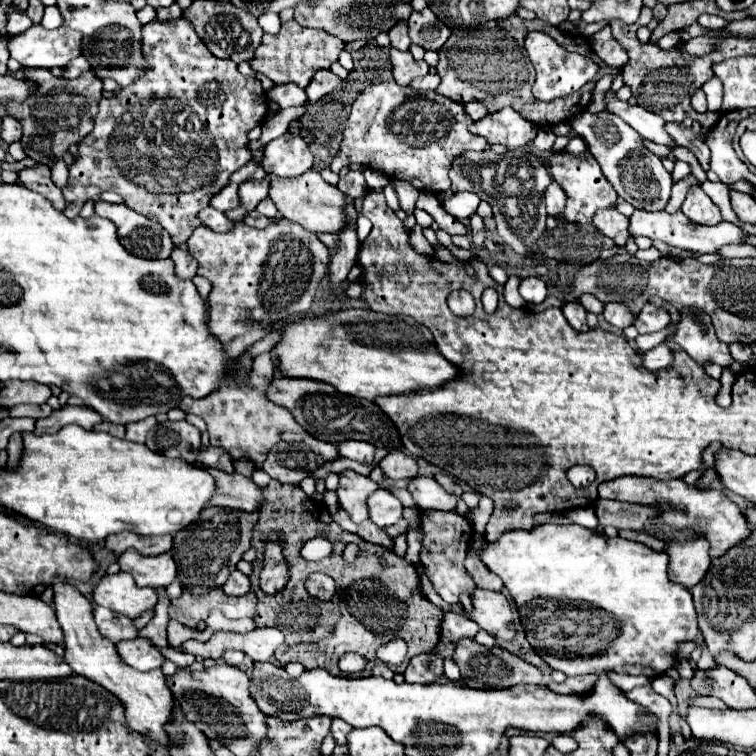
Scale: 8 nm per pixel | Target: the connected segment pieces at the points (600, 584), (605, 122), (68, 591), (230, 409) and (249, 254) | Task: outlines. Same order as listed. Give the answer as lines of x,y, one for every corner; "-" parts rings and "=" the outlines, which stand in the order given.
539,524
535,526
533,530
511,530
511,532
505,532
497,542
489,544
487,548
483,548
479,552
481,560
485,562
485,566
495,572
505,588
509,590
509,594
513,596
515,604
517,604
517,610
519,610
519,618
521,618
521,624
525,628
525,634
527,634
527,640
529,644
533,646
533,650
553,668
553,670
559,670
563,672
565,676
587,676
587,674
629,674
629,676
645,676
649,678
651,682
657,678
657,676
663,676
667,674
675,662
671,662
679,650
679,646
683,642
695,642
699,638
699,626
697,626
697,612
695,612
695,604
693,604
693,596
691,592
681,586
681,584
675,584
669,580
669,556
665,550
657,552
645,544
639,544
639,542
633,542
633,540
627,540
627,538
607,538
605,534
599,534
595,530
589,530
589,528
583,528
579,524
=
581,112
571,120
573,130
585,140
589,146
589,152
595,156
595,160
601,164
601,170
605,172
605,178
611,182
611,186
617,190
617,194
629,202
631,206
639,210
663,210
669,194
671,194
671,174
663,168
659,156
651,154
643,138
637,130
633,130
629,124
625,124
619,116
605,112
=
53,580
53,608
57,612
57,620
65,632
65,662
71,666
73,672
95,680
109,692
113,692
125,706
125,718
127,726
135,732
141,732
163,746
167,746
167,732
165,732
165,722
169,722
169,714
173,710
173,696
171,690
165,682
165,676
161,670
153,672
139,672
135,668
129,668
117,656
117,644
111,640
105,640
97,632
97,624
93,620
93,604
71,584
65,580
=
269,352
259,354
259,356
253,358
253,366
251,366
251,374
249,374
249,384
245,384
245,386
223,384
217,392
213,392
205,400
193,400
193,398
181,400
181,408
185,412
193,412
193,414
201,416
207,422
209,442
213,446
225,448
233,460
247,458
257,468
261,468
261,464
265,462
265,456
269,454
269,450
275,444
279,444
279,442
305,444
317,456
321,456
325,462
339,460
341,454
337,452
337,446
325,444
321,440
313,440
313,436
309,436
293,420
293,414
289,414
287,408
281,408
279,404
273,404
267,398
267,390
269,390
269,384
273,380
273,374
275,374
275,364
271,360
271,354
=
285,218
263,230
239,222
225,234
199,226
187,246
199,262
197,274
205,276
213,286
207,298
211,306
209,330
223,342
231,358
275,328
305,316
331,260
329,248
317,234

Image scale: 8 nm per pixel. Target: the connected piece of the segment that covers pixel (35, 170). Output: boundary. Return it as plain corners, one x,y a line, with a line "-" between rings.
37,164
33,168
23,168
19,172
19,180
25,188
45,196
57,210
63,210
65,208
65,200
63,200
63,194
61,190
51,182
51,172
49,172
49,166
43,166
43,164

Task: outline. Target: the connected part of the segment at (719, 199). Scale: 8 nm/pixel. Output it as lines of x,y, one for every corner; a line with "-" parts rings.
705,182
703,184
703,190
721,206
721,214
723,214
723,220
727,222
737,222
733,210
731,210
731,204
729,204
729,186
727,184
713,184
713,182

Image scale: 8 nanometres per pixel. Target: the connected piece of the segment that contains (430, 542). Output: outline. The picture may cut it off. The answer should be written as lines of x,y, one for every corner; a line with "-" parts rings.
425,510
421,512
421,530
423,530
423,550
421,550
421,564
425,566
433,588
447,604
459,604
459,594
467,592
473,594
477,586
473,584
473,578
469,572
465,572
463,560
473,536
473,528
467,522
467,518
453,512
441,512
441,510

